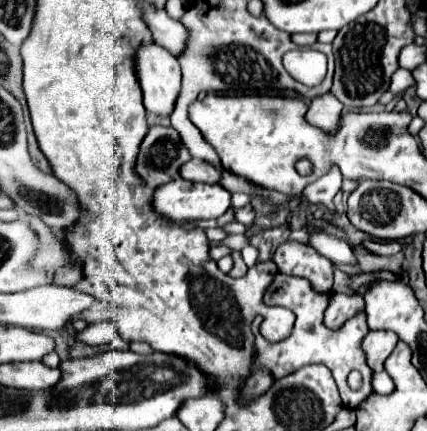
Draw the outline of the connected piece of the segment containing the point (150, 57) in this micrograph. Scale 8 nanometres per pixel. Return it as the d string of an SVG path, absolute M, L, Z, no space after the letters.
M153 43L137 51L135 69L143 89L143 105L147 113L171 115L181 89L179 61Z

